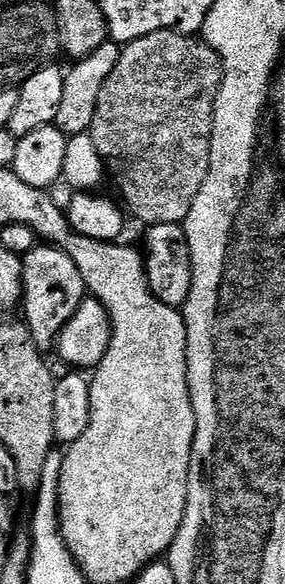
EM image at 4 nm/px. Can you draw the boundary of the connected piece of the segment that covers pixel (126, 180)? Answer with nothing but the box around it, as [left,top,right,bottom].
[90,30,224,227]

